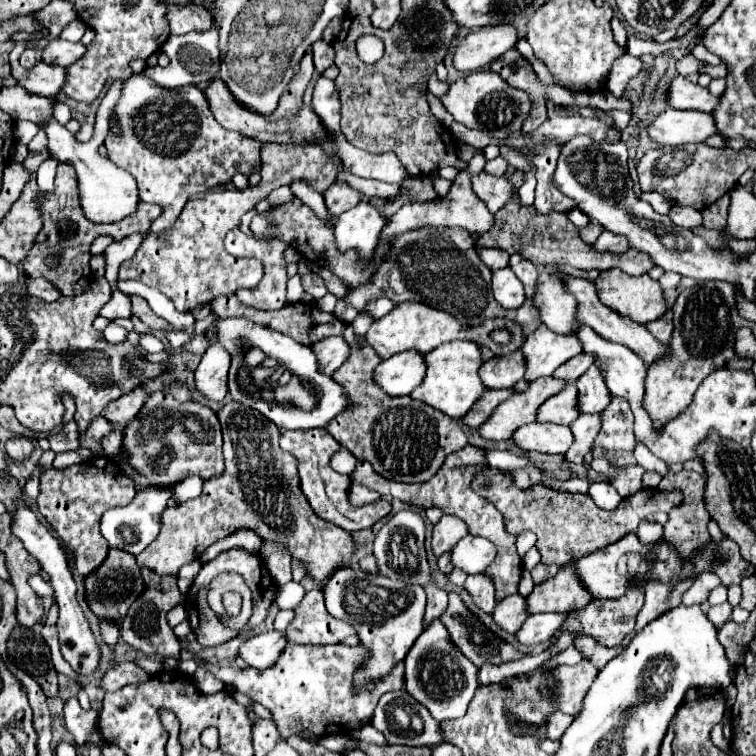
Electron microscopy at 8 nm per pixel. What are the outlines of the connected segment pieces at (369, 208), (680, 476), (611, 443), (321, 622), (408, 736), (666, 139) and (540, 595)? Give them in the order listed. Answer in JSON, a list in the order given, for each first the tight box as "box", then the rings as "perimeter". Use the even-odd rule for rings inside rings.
[{"box":[336,200,384,260],"perimeter":[[[360,200],[354,208],[338,216],[336,244],[340,250],[356,248],[360,256],[368,260],[376,250],[382,226],[384,226],[382,214],[368,200]]]},{"box":[658,470,710,560],"perimeter":[[[692,470],[668,472],[668,474],[662,478],[662,482],[658,484],[660,490],[666,490],[666,492],[670,492],[670,490],[680,490],[682,496],[684,496],[682,504],[670,510],[670,514],[668,514],[670,520],[664,524],[664,536],[662,536],[662,538],[668,540],[668,542],[672,542],[672,544],[676,546],[676,550],[678,550],[686,560],[688,560],[688,556],[690,556],[696,548],[700,548],[700,546],[710,538],[710,534],[708,534],[710,514],[708,514],[706,504],[704,504],[704,484],[706,484],[704,478],[702,478],[698,472],[692,472]]]},{"box":[594,398,636,452],"perimeter":[[[612,398],[612,404],[602,412],[602,430],[594,440],[594,448],[602,450],[628,450],[634,452],[636,440],[632,434],[634,416],[626,400]]]},{"box":[286,590,356,644],"perimeter":[[[310,590],[294,612],[296,618],[286,628],[288,642],[294,644],[338,644],[356,632],[352,624],[340,622],[328,614],[320,590]]]},{"box":[370,690,446,746],"perimeter":[[[392,690],[392,692],[382,694],[382,698],[380,698],[380,702],[378,702],[376,710],[374,710],[374,716],[372,716],[372,722],[370,724],[386,736],[388,744],[438,746],[438,744],[444,744],[446,742],[444,730],[440,728],[440,724],[406,690]]]},{"box":[648,108,718,146],"perimeter":[[[668,108],[648,126],[648,134],[660,146],[684,146],[704,142],[718,134],[718,128],[706,112]]]},{"box":[526,560,594,612],"perimeter":[[[576,560],[564,564],[556,576],[534,586],[534,592],[526,598],[528,612],[570,612],[588,606],[594,596],[576,576]]]}]

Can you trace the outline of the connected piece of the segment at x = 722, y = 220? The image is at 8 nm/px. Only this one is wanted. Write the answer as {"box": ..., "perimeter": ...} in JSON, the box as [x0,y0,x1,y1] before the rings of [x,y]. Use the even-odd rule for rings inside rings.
{"box":[702,194,730,230],"perimeter":[[[724,194],[718,202],[710,204],[708,208],[704,208],[702,210],[702,214],[704,214],[704,228],[722,230],[722,226],[726,226],[726,218],[728,218],[728,204],[730,204],[730,196]]]}

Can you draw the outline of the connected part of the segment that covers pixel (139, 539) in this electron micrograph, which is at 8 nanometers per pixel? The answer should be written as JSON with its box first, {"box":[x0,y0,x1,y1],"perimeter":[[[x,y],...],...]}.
{"box":[100,486,172,556],"perimeter":[[[148,486],[148,488],[138,490],[134,500],[128,506],[112,508],[112,510],[104,512],[100,530],[102,530],[102,536],[108,540],[110,548],[120,548],[120,550],[126,550],[126,552],[138,556],[152,540],[158,538],[160,528],[162,528],[162,512],[166,510],[166,502],[170,496],[172,496],[172,492],[166,488]]]}

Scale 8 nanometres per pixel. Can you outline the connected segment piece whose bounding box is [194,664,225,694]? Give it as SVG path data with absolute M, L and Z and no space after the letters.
M203 664L198 666L194 676L199 690L204 694L213 694L225 688L225 684L208 672Z

